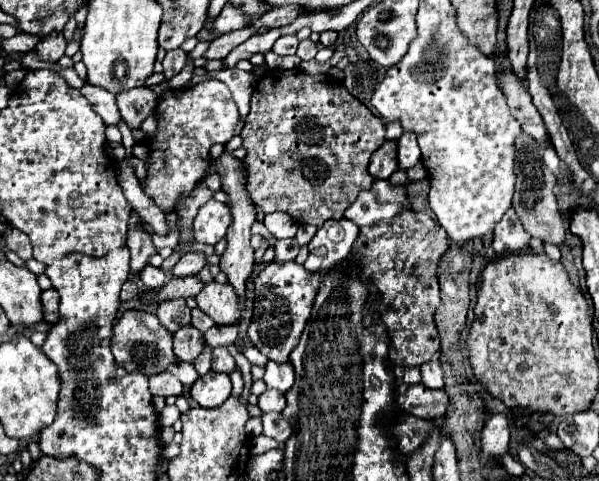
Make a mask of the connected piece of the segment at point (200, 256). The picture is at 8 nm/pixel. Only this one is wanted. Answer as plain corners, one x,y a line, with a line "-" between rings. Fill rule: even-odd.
187,252
181,256
181,260
173,266
173,276
191,276
197,274
205,266
205,254
203,252

